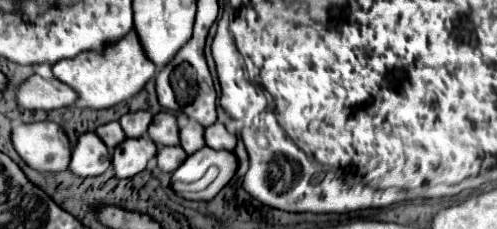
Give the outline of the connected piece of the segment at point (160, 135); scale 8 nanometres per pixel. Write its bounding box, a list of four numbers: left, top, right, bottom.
[148,112,178,146]

